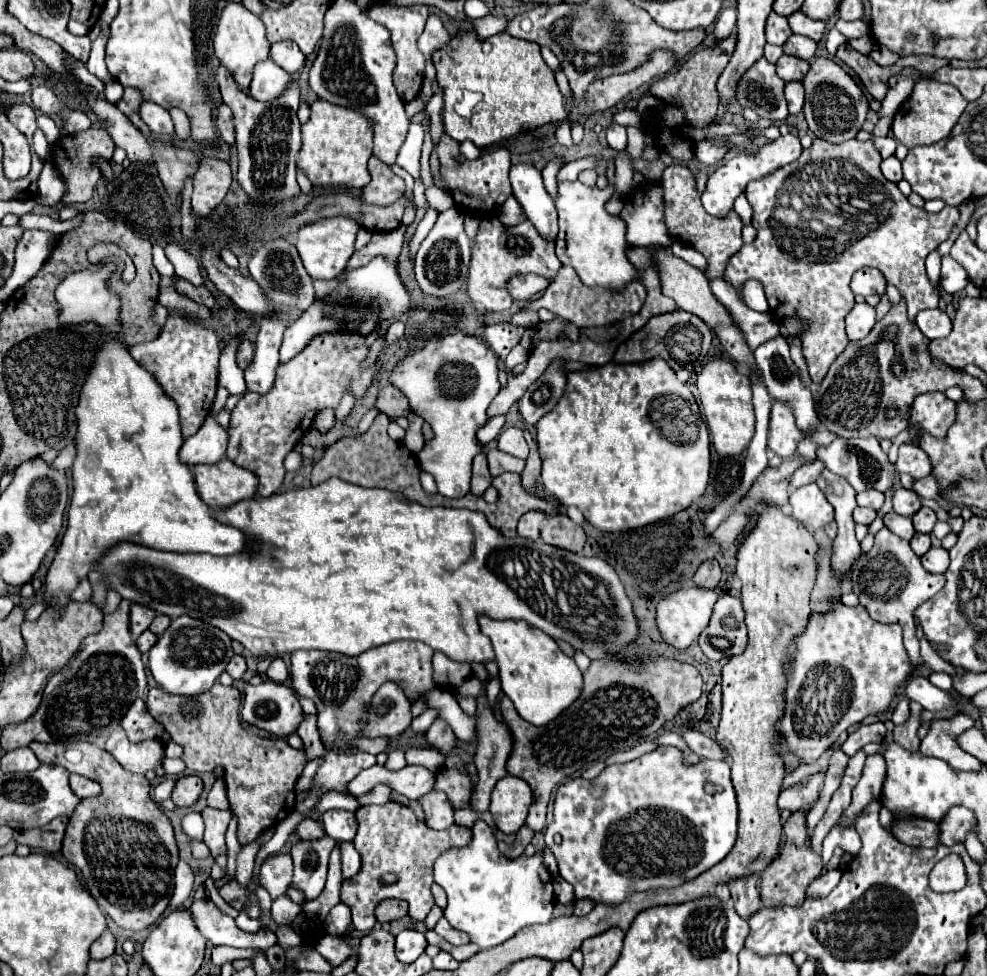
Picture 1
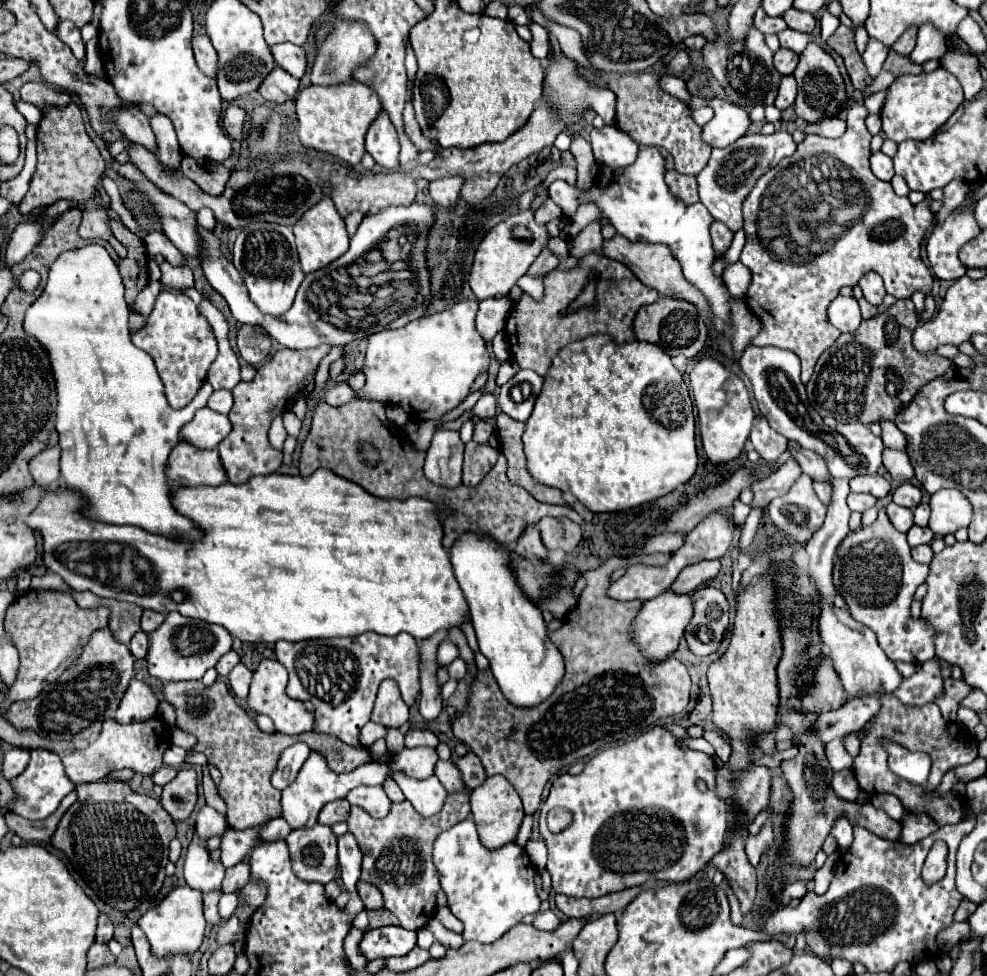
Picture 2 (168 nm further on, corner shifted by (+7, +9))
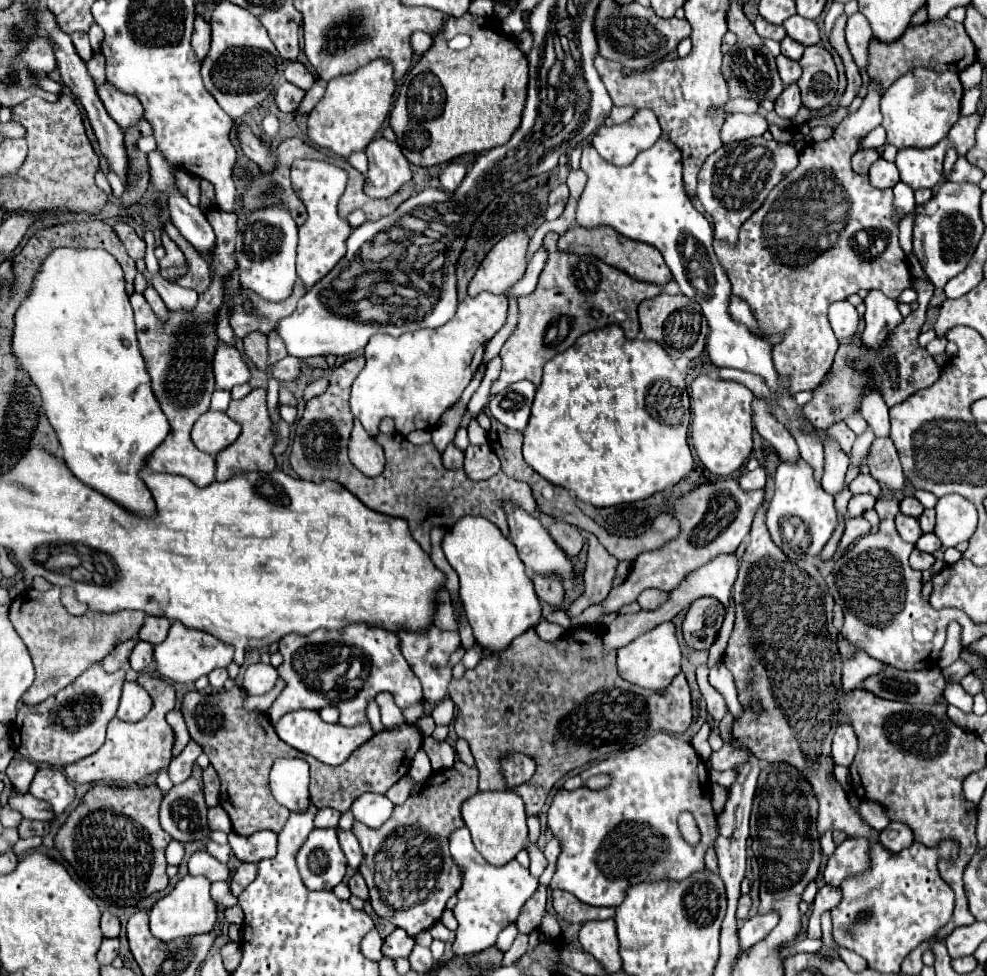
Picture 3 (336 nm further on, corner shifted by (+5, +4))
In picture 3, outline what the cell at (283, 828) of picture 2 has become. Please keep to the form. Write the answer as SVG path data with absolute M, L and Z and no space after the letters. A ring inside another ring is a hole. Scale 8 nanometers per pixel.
M255 832L251 836L229 834L229 846L241 862L259 862L261 858L271 858L277 854L277 834L275 832Z

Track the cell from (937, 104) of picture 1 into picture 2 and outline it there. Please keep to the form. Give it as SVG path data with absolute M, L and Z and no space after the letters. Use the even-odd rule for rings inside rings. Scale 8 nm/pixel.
M943 67L931 73L905 75L891 83L881 109L883 133L887 139L901 143L905 139L929 139L963 103L963 89L959 81Z

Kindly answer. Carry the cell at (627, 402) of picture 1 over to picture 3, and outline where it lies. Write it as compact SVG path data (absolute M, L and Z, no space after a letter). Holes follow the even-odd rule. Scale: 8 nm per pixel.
M611 324L607 328L593 330L591 334L583 334L571 348L557 354L555 358L551 358L545 364L543 382L537 388L535 402L533 402L533 408L531 408L531 418L529 418L529 424L527 424L525 432L523 432L525 434L523 458L545 480L549 480L555 486L563 486L565 490L573 492L575 498L579 498L579 500L583 500L583 502L587 502L591 506L607 508L607 506L631 504L631 502L645 500L649 496L657 494L657 492L663 492L665 488L671 488L671 486L679 484L693 470L695 462L693 462L689 442L687 442L689 420L691 420L691 412L689 412L689 394L687 394L687 388L685 388L685 380L675 370L673 360L669 358L665 348L659 346L657 342L651 342L651 340L627 340L625 334L621 332L621 328L617 324Z

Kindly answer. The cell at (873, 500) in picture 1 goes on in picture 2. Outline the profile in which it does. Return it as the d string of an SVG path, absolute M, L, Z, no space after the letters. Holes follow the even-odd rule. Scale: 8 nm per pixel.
M859 475L849 481L851 491L855 493L871 493L873 497L881 499L891 491L891 483L881 475Z

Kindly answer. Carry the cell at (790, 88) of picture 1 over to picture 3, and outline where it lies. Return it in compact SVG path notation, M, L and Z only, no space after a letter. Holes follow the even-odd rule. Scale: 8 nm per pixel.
M791 84L791 86L785 86L785 90L779 94L779 98L775 100L775 112L781 116L781 118L787 118L791 120L797 110L801 108L801 96L799 96L799 86L797 84Z

